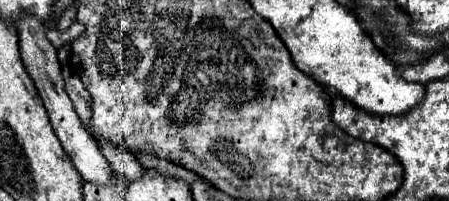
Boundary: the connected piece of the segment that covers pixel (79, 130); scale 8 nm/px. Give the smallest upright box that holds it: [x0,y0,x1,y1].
[18,16,114,184]

